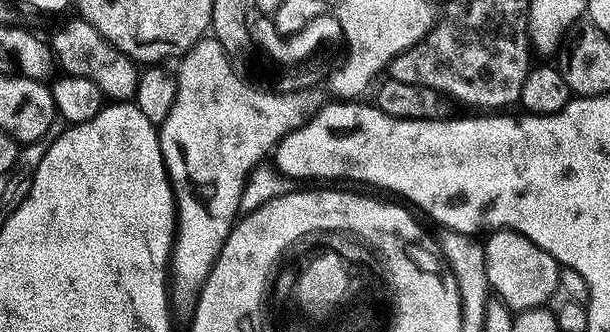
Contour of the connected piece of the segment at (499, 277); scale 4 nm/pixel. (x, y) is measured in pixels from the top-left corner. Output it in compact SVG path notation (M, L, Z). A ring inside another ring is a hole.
M498 229L490 232L483 241L487 259L489 288L509 310L539 309L550 304L549 300L559 289L561 269L557 260L543 247L531 243L516 229Z

